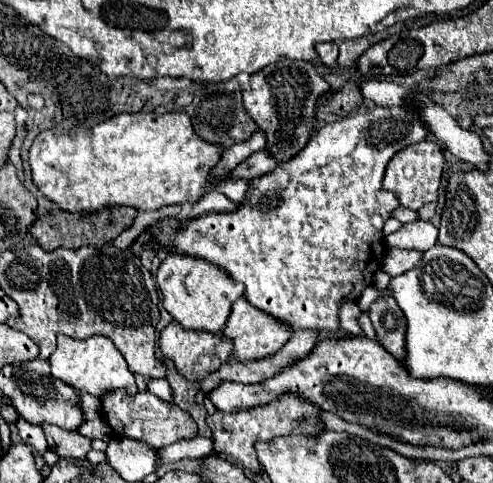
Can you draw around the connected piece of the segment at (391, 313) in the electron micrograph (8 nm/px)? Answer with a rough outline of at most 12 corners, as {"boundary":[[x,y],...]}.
{"boundary":[[395,298],[371,304],[377,340],[397,360],[407,356],[407,320]]}

